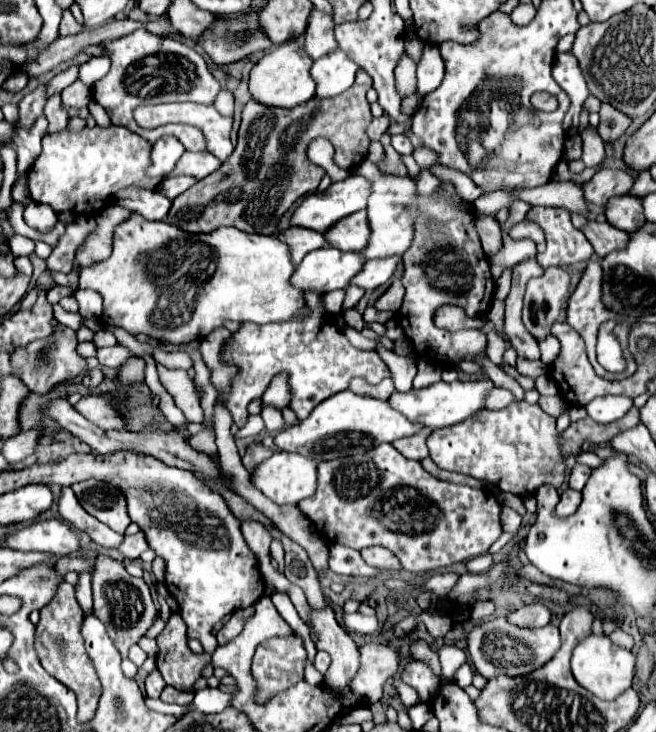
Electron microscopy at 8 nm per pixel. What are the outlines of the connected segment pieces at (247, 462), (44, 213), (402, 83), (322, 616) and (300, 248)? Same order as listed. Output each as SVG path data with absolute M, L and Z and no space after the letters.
M252 444L252 446L248 446L248 450L246 450L244 458L242 458L242 464L244 464L244 468L248 470L248 474L252 474L252 470L254 470L260 462L264 462L266 458L270 458L270 454L272 454L270 448L266 448L266 446L262 446L262 444Z
M30 202L24 210L24 220L26 220L28 226L44 232L44 230L50 230L56 224L56 212L50 210L50 206L46 206L46 204Z
M406 52L402 54L396 66L396 82L398 82L398 92L402 94L402 98L416 90L416 64Z
M310 606L310 626L318 638L316 648L326 650L332 656L332 664L324 674L324 682L330 688L346 688L350 678L358 670L358 648L350 634L336 622L334 610L330 606L312 608Z
M290 226L286 232L280 232L278 238L282 238L282 242L286 242L292 250L292 258L296 264L302 262L302 258L316 250L316 248L322 248L326 246L326 238L316 232L316 230L308 230L308 228L300 228L300 226Z

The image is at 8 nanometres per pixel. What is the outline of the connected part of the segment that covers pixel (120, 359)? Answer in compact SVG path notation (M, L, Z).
M120 344L112 346L112 348L98 348L98 354L96 354L98 362L102 366L108 366L108 368L120 368L126 360L132 358L132 352Z

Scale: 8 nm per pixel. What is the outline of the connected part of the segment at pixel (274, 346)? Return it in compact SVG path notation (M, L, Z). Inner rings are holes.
M306 290L304 302L306 314L296 314L286 322L264 326L242 322L238 332L234 332L232 338L226 342L226 348L230 350L222 350L220 358L226 364L234 364L238 368L238 374L230 380L230 390L222 396L222 402L232 414L232 420L238 428L242 428L248 420L248 404L256 398L262 398L272 378L282 372L288 374L288 386L292 394L288 406L296 412L298 420L306 420L306 416L310 416L310 412L320 402L324 402L336 392L346 390L348 380L352 376L362 376L366 382L374 384L390 374L388 366L380 360L376 350L352 346L344 332L338 330L334 316L324 306L322 292ZM233 350L240 352L242 358L234 356Z

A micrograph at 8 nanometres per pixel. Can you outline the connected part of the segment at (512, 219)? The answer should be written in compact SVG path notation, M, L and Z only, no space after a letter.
M516 200L516 202L510 202L510 204L506 206L506 210L510 210L510 216L508 216L508 218L506 218L506 222L504 222L502 236L504 236L504 234L508 234L508 232L510 232L510 228L512 228L514 224L522 222L522 218L526 216L526 210L530 210L530 204Z

